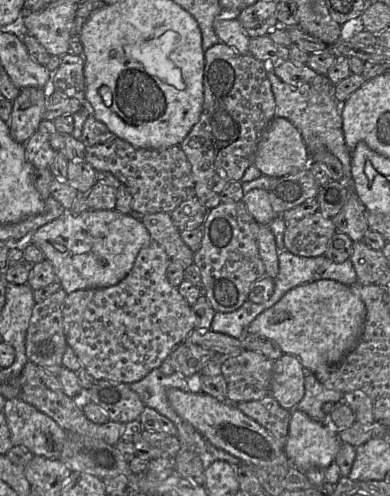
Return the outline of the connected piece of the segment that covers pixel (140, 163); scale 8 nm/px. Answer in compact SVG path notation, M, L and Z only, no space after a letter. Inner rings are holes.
M45 119L38 130L47 132L51 147L68 160L82 159L96 171L108 171L115 175L132 195L132 210L142 215L171 213L183 201L195 197L191 165L179 145L164 149L139 148L116 137L100 145L86 146L71 134L58 132L53 121Z

